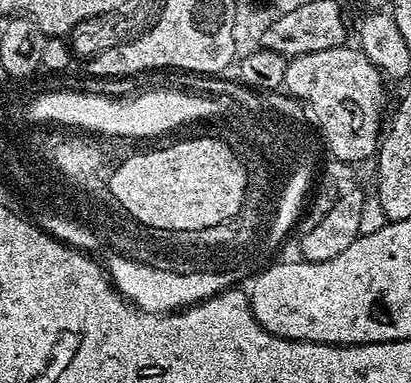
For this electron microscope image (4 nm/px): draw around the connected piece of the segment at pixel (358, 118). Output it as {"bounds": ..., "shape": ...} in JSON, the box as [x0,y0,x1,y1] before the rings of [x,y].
{"bounds":[284,45,387,163],"shape":[[[342,45],[331,49],[319,49],[319,53],[294,55],[286,65],[284,93],[302,99],[313,114],[316,130],[324,140],[324,150],[334,160],[359,163],[372,160],[377,154],[379,140],[383,134],[381,110],[385,107],[385,85],[387,79],[382,71],[373,64],[356,46]]]}

